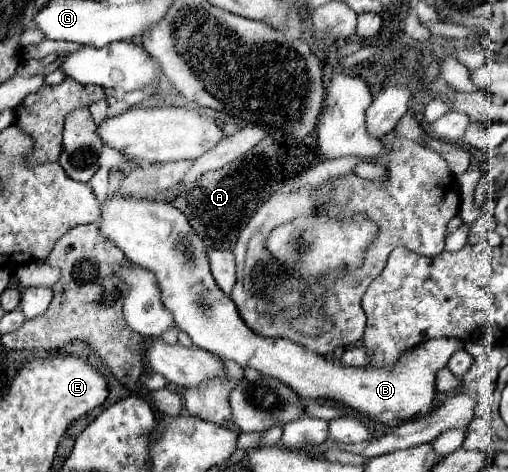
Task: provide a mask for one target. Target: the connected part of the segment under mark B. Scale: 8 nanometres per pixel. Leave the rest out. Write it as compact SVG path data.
M110 194L102 202L98 226L100 234L116 244L132 264L156 276L164 308L174 314L178 330L186 332L196 348L232 360L242 368L254 368L264 376L272 376L286 386L292 386L292 390L304 398L334 398L344 406L368 414L384 426L394 428L410 418L428 414L434 408L436 372L448 364L454 352L464 348L462 340L438 338L414 346L390 366L344 366L340 360L328 360L292 340L262 338L254 334L242 322L230 296L216 286L204 242L198 238L188 218L172 204L152 198Z

